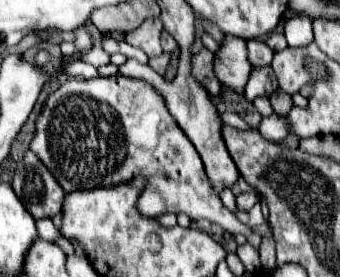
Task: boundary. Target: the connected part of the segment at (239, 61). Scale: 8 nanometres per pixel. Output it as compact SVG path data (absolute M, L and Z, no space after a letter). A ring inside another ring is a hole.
M224 36L222 48L214 60L214 72L224 88L242 94L250 76L250 62L246 58L246 40Z

